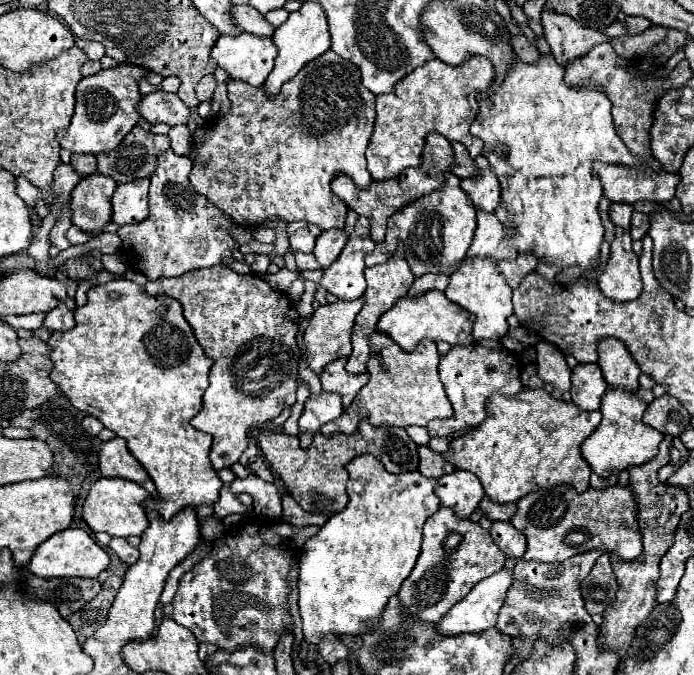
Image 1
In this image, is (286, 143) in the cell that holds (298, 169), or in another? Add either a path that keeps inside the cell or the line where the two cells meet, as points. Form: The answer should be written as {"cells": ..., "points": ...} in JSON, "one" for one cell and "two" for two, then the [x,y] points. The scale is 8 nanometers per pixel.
{"cells":"one","points":[[301,152]]}

